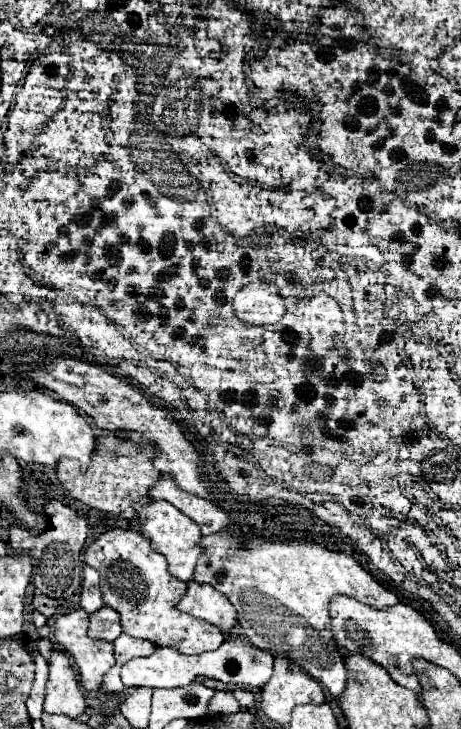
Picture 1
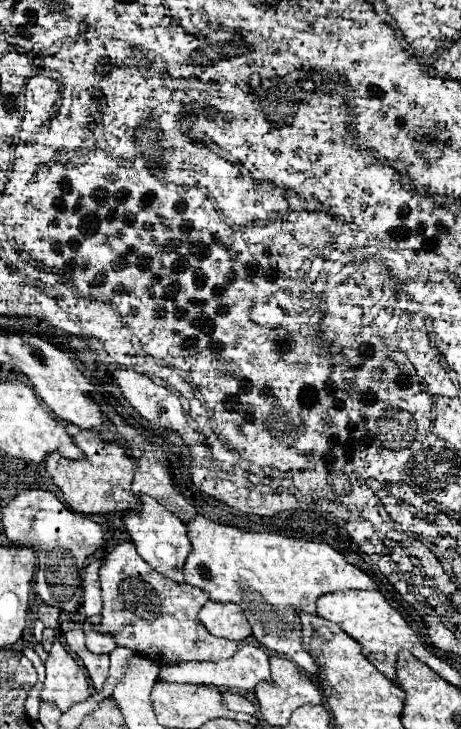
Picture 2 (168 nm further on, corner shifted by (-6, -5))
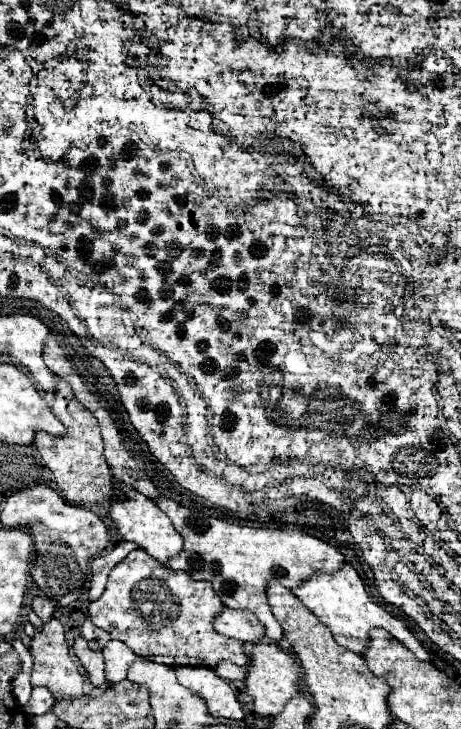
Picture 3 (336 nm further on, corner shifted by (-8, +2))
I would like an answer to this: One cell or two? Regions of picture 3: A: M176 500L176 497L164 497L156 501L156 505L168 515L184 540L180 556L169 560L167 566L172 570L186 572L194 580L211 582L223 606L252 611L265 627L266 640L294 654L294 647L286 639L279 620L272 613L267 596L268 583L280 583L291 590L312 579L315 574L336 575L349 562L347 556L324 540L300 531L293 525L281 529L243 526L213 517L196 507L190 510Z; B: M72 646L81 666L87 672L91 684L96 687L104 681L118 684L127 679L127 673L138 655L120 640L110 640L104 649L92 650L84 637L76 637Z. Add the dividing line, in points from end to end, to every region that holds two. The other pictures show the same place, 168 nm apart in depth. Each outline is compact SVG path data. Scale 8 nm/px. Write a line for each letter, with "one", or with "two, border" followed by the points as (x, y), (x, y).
A: one
B: two, border (101, 650), (104, 665), (106, 680)

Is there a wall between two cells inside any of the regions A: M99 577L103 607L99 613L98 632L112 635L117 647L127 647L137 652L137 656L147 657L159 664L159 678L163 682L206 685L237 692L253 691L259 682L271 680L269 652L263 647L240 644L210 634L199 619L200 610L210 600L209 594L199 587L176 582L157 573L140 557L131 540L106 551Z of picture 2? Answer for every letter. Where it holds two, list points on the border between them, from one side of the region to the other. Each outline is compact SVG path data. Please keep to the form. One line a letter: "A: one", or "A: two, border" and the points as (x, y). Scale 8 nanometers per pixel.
A: two, border (241, 644), (235, 653), (228, 658), (212, 661), (190, 660), (163, 663), (159, 666)

